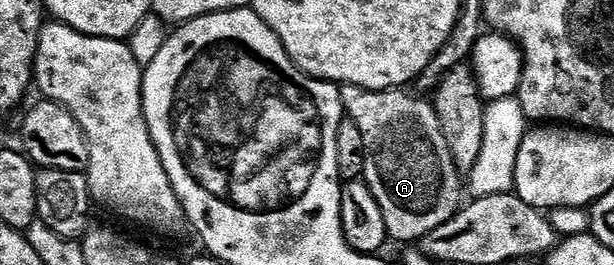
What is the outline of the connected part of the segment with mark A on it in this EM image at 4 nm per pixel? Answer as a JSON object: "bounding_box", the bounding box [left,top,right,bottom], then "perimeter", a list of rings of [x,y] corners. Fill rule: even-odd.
{"bounding_box":[340,86,462,244],"perimeter":[[[340,86],[340,99],[344,105],[347,118],[354,120],[362,132],[364,145],[363,182],[370,188],[378,208],[382,208],[382,220],[386,220],[389,239],[397,238],[406,244],[419,243],[434,228],[449,222],[461,209],[460,190],[462,194],[462,174],[456,169],[446,148],[446,136],[438,124],[436,107],[431,101],[417,96],[404,88],[395,90],[364,90],[360,86]]]}

